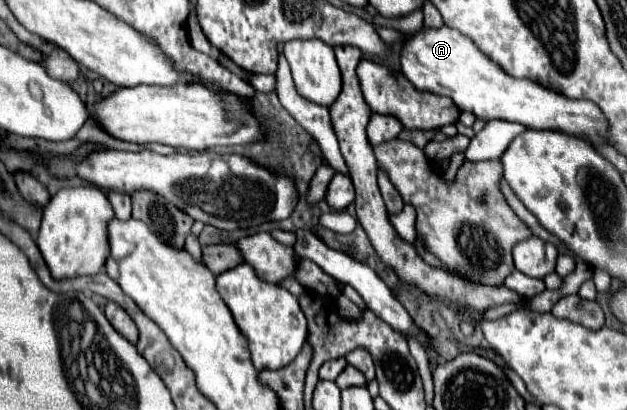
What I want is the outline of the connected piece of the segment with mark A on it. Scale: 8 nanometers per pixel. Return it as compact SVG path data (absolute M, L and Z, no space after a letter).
M442 26L442 28L420 28L416 34L410 34L400 50L400 68L404 76L418 88L418 90L428 90L440 96L450 96L454 104L464 112L472 112L476 118L482 120L510 120L510 122L520 122L526 128L532 130L562 130L566 134L574 136L590 136L592 142L604 144L604 134L606 134L606 122L604 120L588 120L590 112L600 112L592 102L588 100L570 100L564 98L562 94L556 94L548 88L542 88L540 84L532 80L518 80L512 78L510 74L504 74L496 64L492 64L490 58L484 58L480 50L476 50L476 44L470 38L464 38L464 34Z

